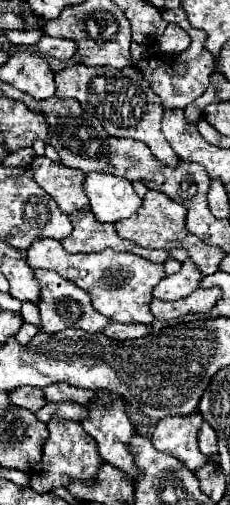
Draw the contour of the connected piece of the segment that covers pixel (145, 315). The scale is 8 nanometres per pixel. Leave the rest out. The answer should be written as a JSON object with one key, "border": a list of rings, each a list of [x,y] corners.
{"border":[[[59,241],[49,243],[35,243],[27,251],[31,269],[49,269],[59,273],[61,277],[73,281],[81,289],[85,289],[91,295],[93,307],[117,323],[143,323],[151,325],[155,321],[153,313],[149,311],[151,303],[151,291],[153,287],[165,277],[163,265],[151,263],[143,257],[137,257],[133,253],[117,253],[113,249],[105,249],[91,255],[71,255],[63,249]]]}

